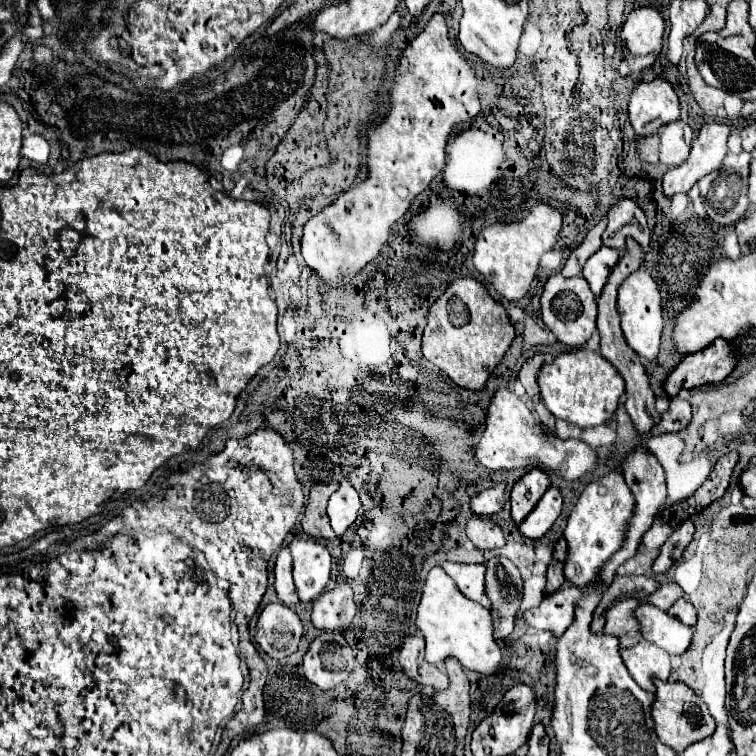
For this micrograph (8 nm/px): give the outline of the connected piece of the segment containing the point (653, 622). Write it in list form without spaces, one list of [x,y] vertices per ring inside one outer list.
[[[639,604],[633,610],[633,616],[639,620],[641,634],[647,642],[659,646],[665,652],[685,652],[693,630],[683,622],[667,616],[667,612],[659,610],[653,604]]]

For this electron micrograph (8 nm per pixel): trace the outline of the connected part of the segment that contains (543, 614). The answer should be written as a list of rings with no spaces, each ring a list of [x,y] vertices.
[[[565,586],[553,594],[547,594],[543,602],[531,610],[523,612],[523,618],[529,626],[537,630],[551,630],[555,636],[561,636],[575,618],[575,604],[583,598],[583,588]]]

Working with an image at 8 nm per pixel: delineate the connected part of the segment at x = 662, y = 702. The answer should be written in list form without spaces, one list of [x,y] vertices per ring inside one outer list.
[[[653,678],[655,684],[655,700],[651,704],[651,716],[655,722],[655,734],[657,738],[671,746],[675,752],[683,752],[689,744],[699,742],[707,736],[711,736],[711,732],[715,732],[715,720],[711,718],[705,702],[683,682],[663,682]]]

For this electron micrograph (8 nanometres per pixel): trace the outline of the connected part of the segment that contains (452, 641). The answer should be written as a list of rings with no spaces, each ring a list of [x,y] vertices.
[[[441,566],[431,568],[427,574],[415,622],[421,634],[425,636],[425,658],[431,664],[441,664],[447,656],[455,656],[461,666],[477,670],[481,674],[495,674],[499,670],[501,648],[493,640],[489,610],[461,594],[457,584],[451,580],[451,576],[445,574]]]

